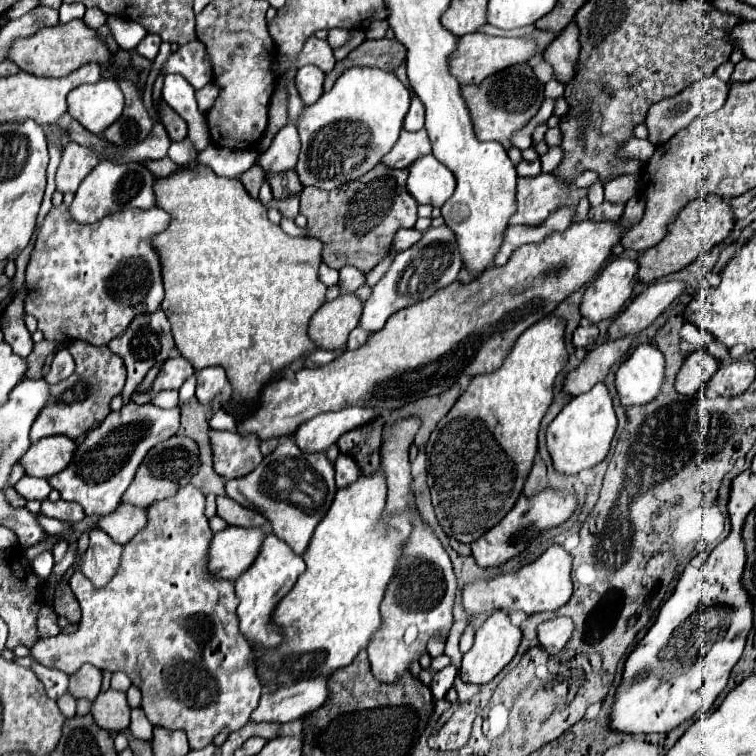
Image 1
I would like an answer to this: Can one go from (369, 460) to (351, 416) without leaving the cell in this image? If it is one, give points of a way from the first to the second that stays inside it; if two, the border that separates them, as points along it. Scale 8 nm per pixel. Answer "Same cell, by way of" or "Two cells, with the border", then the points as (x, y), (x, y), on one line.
Two cells, with the border (337, 443), (344, 433), (366, 425), (367, 422), (375, 419), (378, 413)

